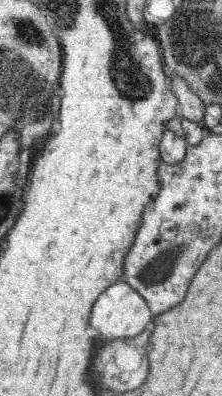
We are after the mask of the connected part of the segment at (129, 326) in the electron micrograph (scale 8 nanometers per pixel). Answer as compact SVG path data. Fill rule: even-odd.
M119 281L101 293L97 297L97 301L93 303L89 327L94 327L99 331L99 336L96 338L97 342L119 341L139 335L153 319L154 315L151 313L145 298L127 283Z

